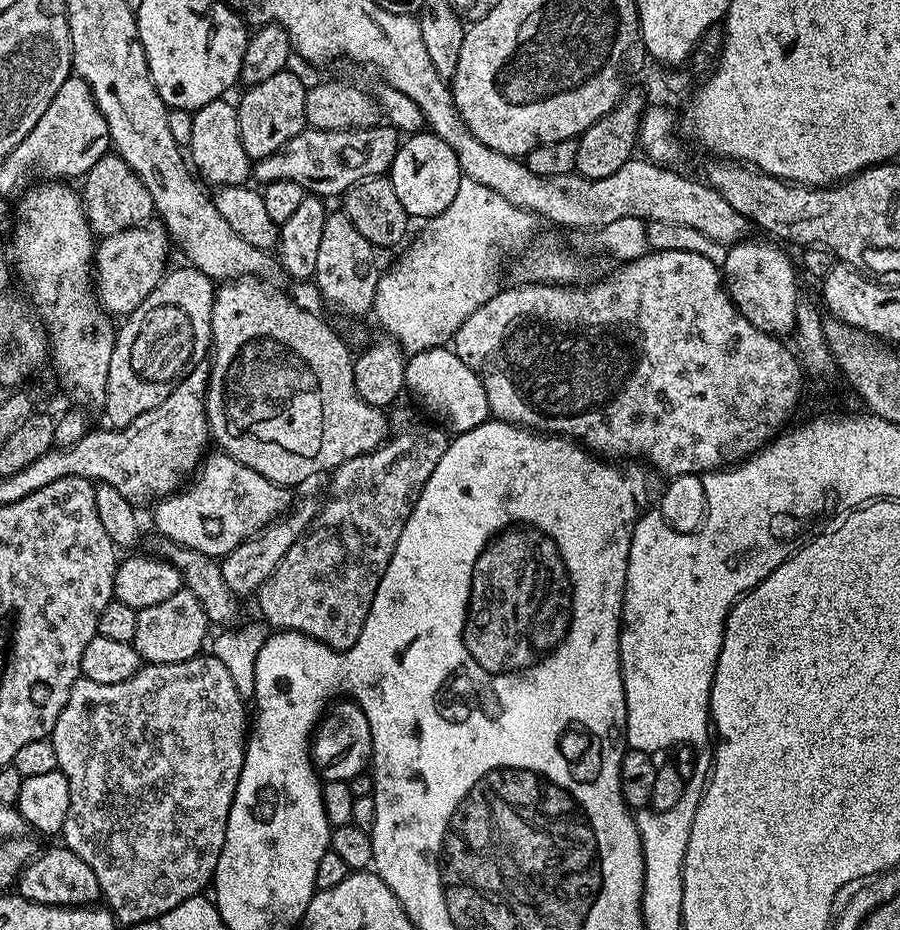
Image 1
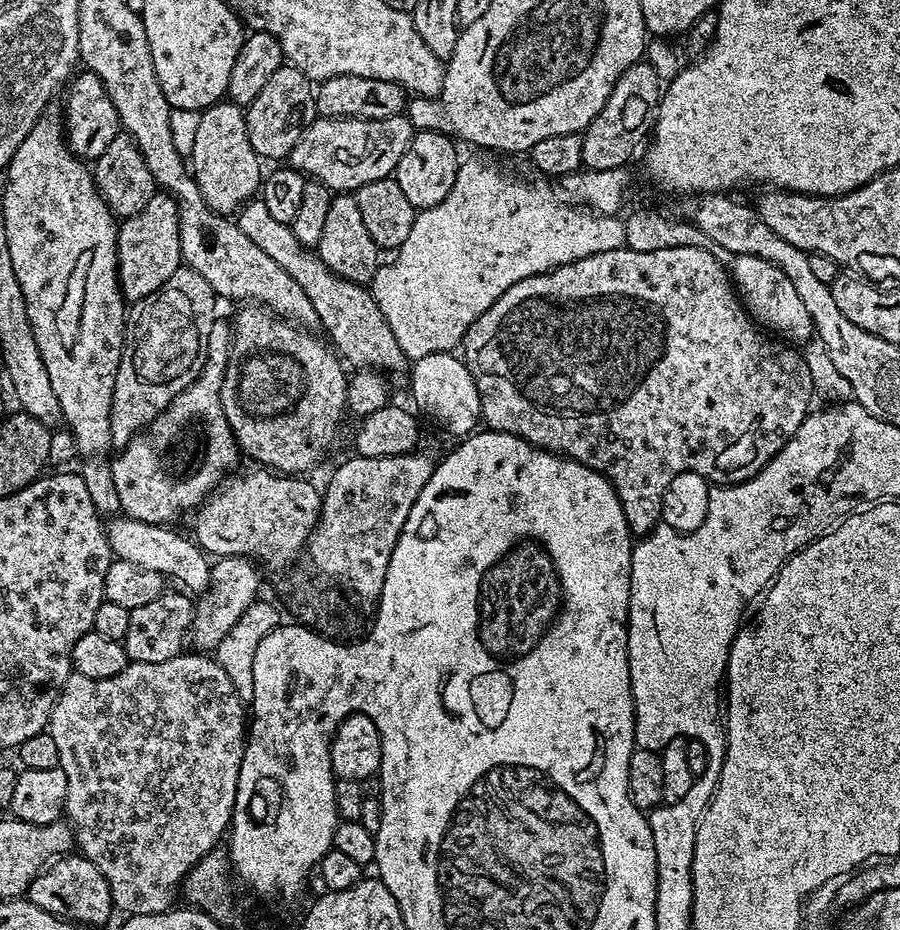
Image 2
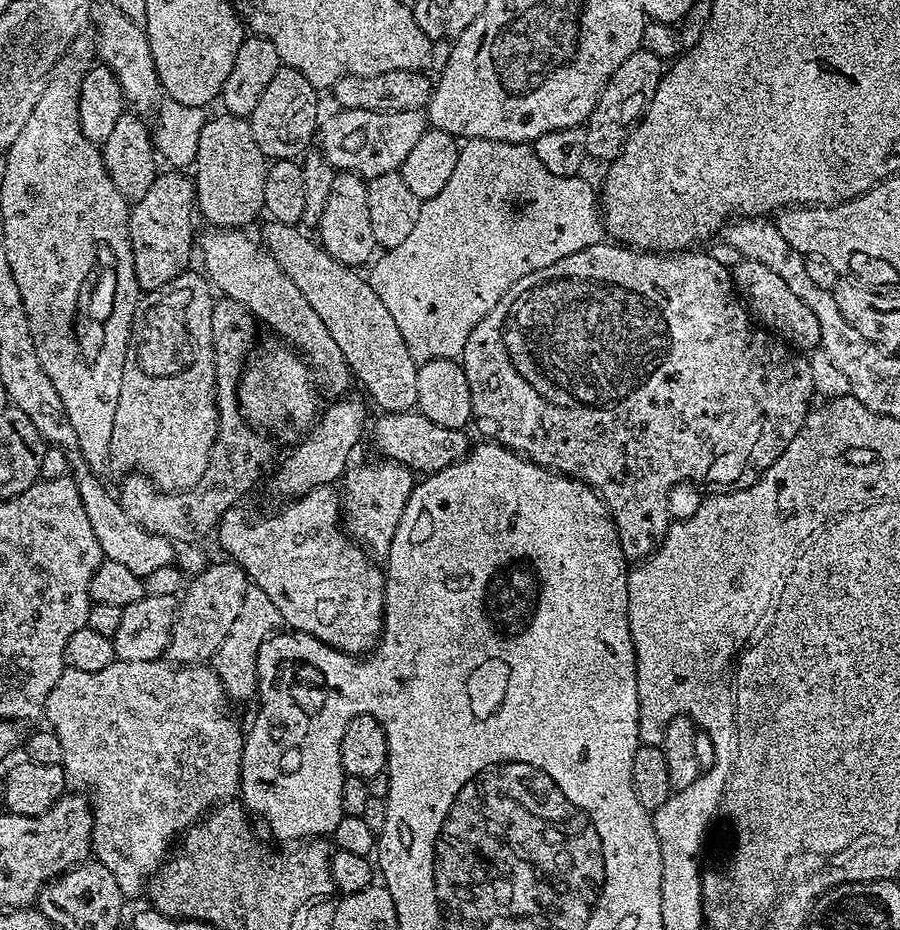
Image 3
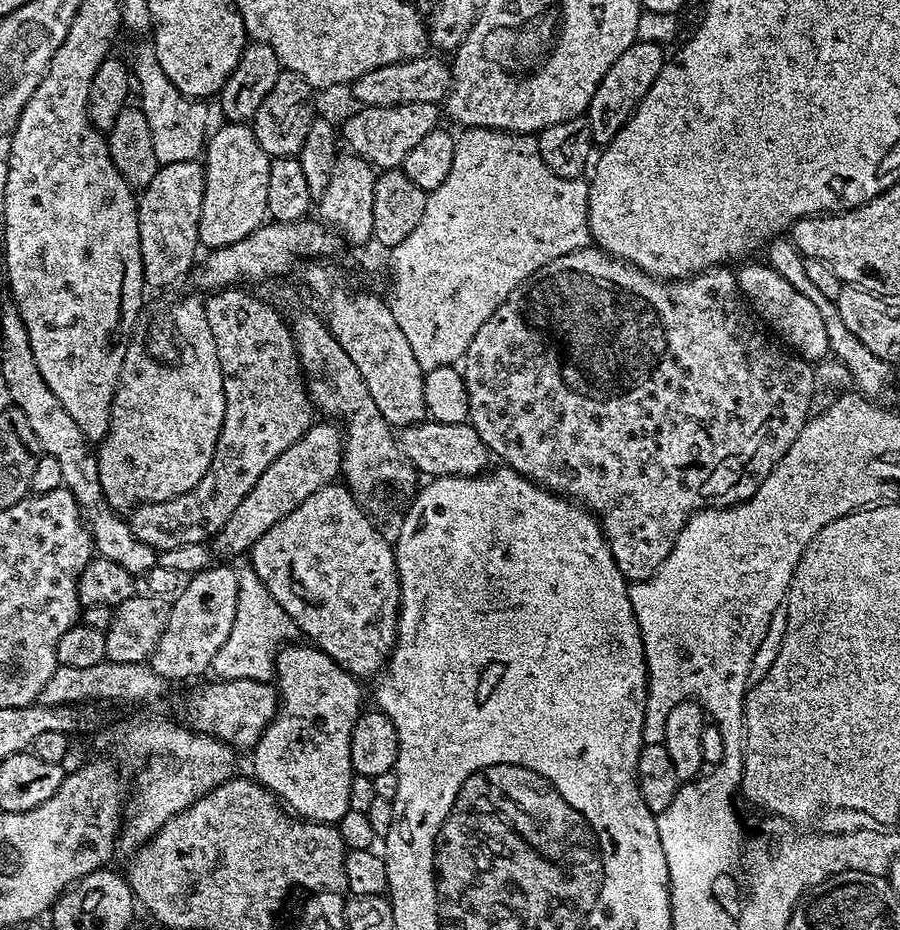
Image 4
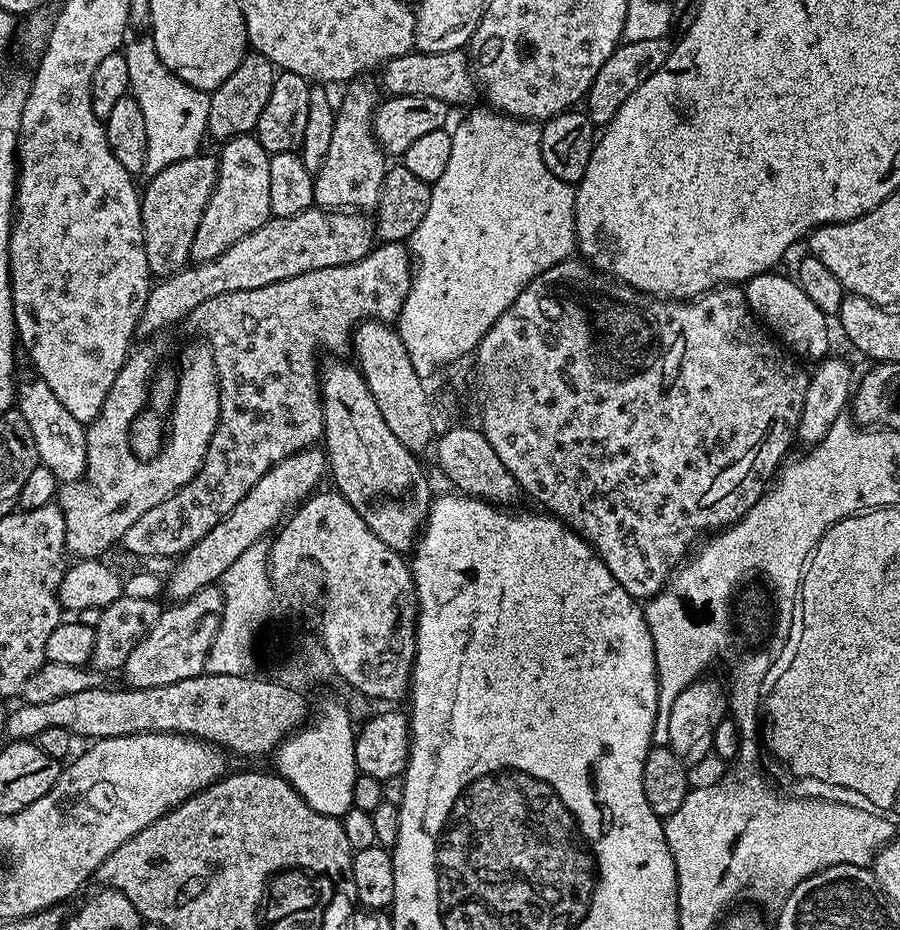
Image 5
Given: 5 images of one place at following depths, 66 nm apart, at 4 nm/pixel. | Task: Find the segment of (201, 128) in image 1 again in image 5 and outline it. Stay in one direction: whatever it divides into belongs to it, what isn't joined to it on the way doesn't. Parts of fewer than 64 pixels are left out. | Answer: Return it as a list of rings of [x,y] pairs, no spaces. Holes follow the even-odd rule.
[[[252,134],[223,141],[221,148],[224,149],[218,152],[220,169],[216,185],[194,234],[192,260],[196,262],[218,258],[218,254],[234,246],[234,242],[246,238],[246,234],[261,228],[272,216],[269,152]]]

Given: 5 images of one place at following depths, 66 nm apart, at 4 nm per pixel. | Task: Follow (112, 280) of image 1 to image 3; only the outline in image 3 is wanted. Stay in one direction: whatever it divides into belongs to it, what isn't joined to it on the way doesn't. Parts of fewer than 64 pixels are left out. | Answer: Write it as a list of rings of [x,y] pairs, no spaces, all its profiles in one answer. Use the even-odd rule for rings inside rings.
[[[180,170],[161,171],[150,190],[131,205],[128,233],[134,254],[134,274],[145,293],[156,292],[175,276],[181,276],[194,256],[192,212],[197,211],[196,185],[191,175]],[[188,175],[188,176],[184,176]]]

